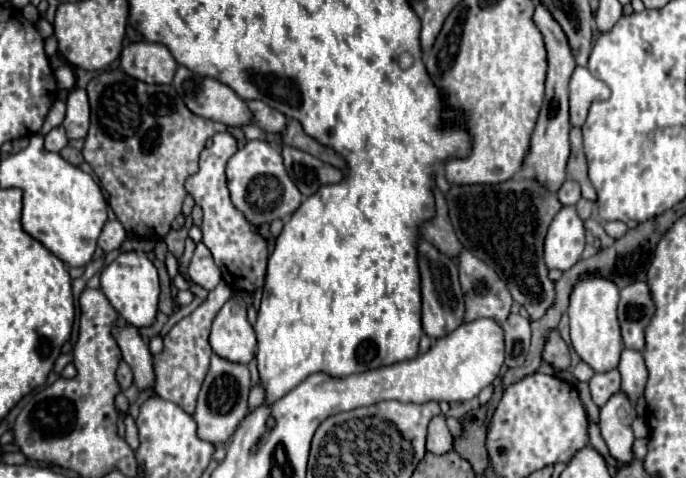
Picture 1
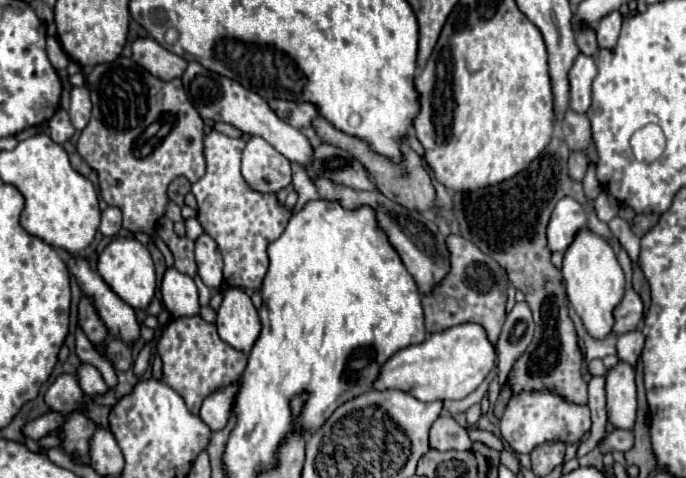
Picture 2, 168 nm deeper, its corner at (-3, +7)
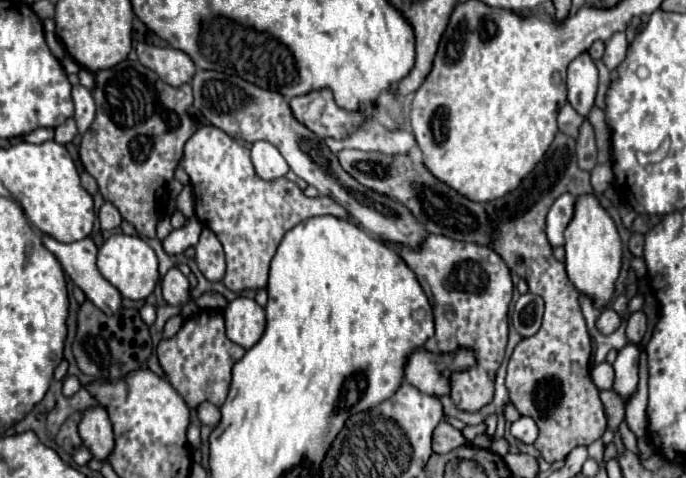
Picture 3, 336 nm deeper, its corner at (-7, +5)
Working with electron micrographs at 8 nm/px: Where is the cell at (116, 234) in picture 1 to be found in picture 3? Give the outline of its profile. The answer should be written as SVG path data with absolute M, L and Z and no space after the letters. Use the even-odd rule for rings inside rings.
M105 203L99 209L99 221L101 221L101 229L105 229L105 231L117 229L121 225L121 213L111 203Z

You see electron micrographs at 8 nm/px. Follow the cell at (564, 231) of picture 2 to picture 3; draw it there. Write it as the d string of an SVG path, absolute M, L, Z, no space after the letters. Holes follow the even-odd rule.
M565 193L555 201L555 205L549 209L547 215L547 239L551 247L559 247L565 243L565 229L571 223L575 213L575 197Z

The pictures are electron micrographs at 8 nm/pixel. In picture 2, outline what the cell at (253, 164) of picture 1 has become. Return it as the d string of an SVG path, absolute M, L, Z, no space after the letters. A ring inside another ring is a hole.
M251 137L243 151L243 177L261 193L277 193L291 183L291 163L261 137Z

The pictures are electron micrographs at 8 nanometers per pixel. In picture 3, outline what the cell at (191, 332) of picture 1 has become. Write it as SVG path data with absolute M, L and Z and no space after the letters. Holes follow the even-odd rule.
M201 311L195 319L187 319L173 339L163 339L155 353L169 383L183 397L187 407L197 409L203 401L217 407L225 403L231 389L231 369L245 355L245 349L227 339L221 311L217 311L217 315Z

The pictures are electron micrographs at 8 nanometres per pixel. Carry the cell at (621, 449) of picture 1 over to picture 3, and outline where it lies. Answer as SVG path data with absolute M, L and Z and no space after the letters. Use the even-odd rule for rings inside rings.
M631 343L625 345L619 351L613 369L615 369L613 391L625 401L631 399L637 393L637 383L639 383L639 347Z

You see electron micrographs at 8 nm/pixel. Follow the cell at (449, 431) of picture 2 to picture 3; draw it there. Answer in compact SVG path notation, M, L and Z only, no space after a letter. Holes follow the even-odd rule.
M441 421L433 431L433 451L435 453L449 453L455 447L461 447L467 443L469 441L463 437L463 433L455 429L453 425L449 425L447 421Z

